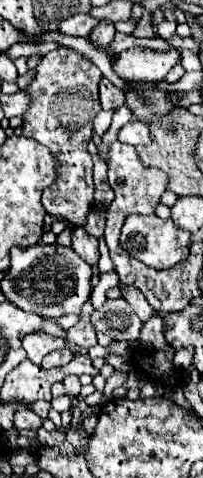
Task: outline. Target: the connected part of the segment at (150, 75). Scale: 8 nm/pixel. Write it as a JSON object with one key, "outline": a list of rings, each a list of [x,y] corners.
{"outline":[[[131,48],[119,54],[113,70],[123,80],[159,82],[175,64],[181,64],[181,54],[177,48],[169,48],[167,52],[157,52],[151,48]]]}

